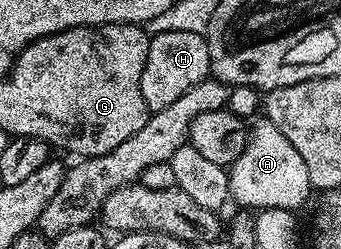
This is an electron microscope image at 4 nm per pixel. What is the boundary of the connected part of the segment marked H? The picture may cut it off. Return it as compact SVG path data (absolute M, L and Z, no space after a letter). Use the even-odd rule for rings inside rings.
M192 31L155 32L150 38L144 75L140 75L140 95L144 95L144 103L151 113L159 113L164 111L164 107L172 107L180 95L188 95L192 87L210 76L208 43L203 34Z

